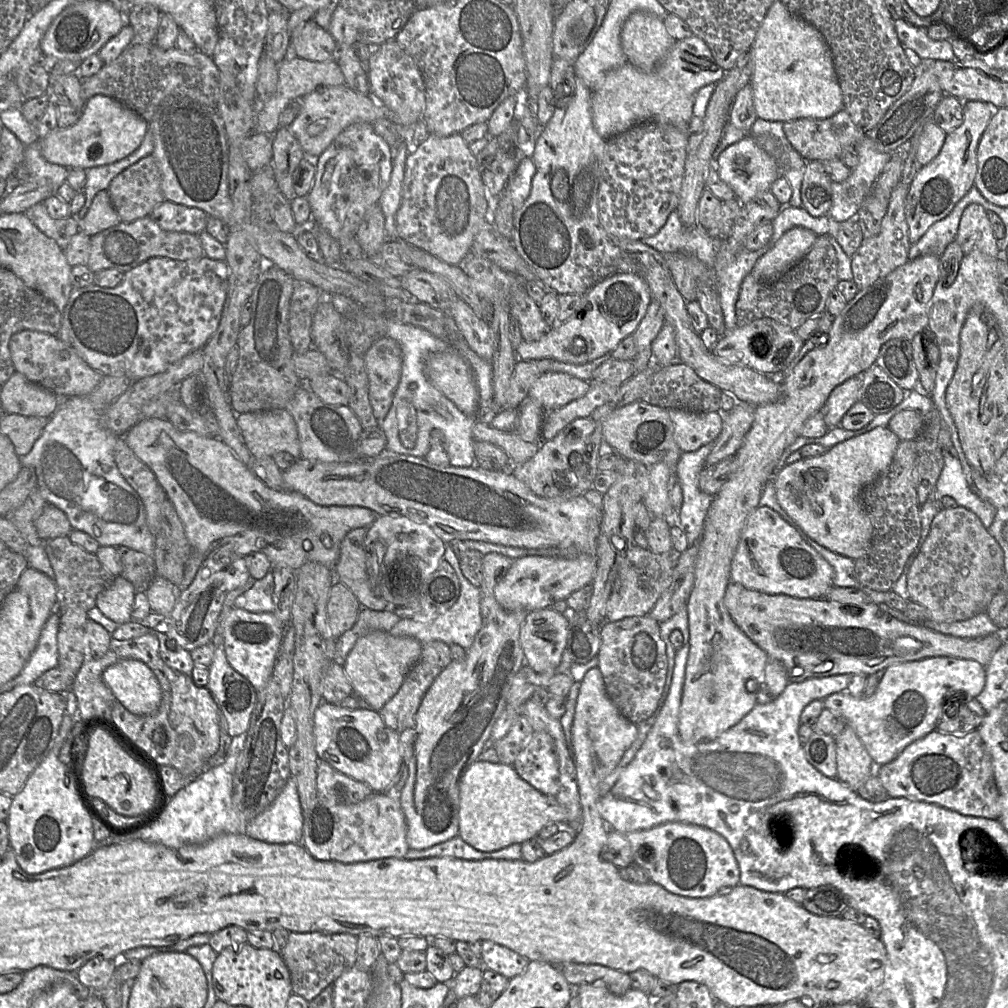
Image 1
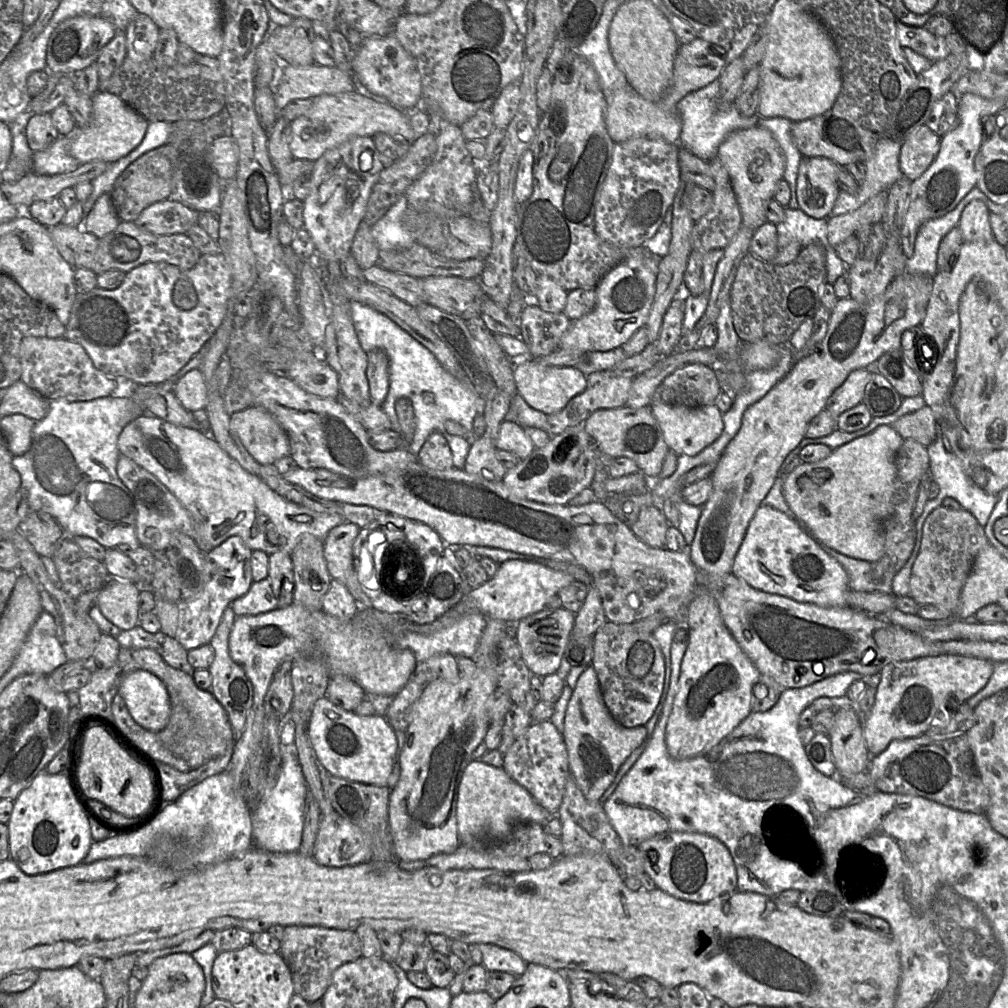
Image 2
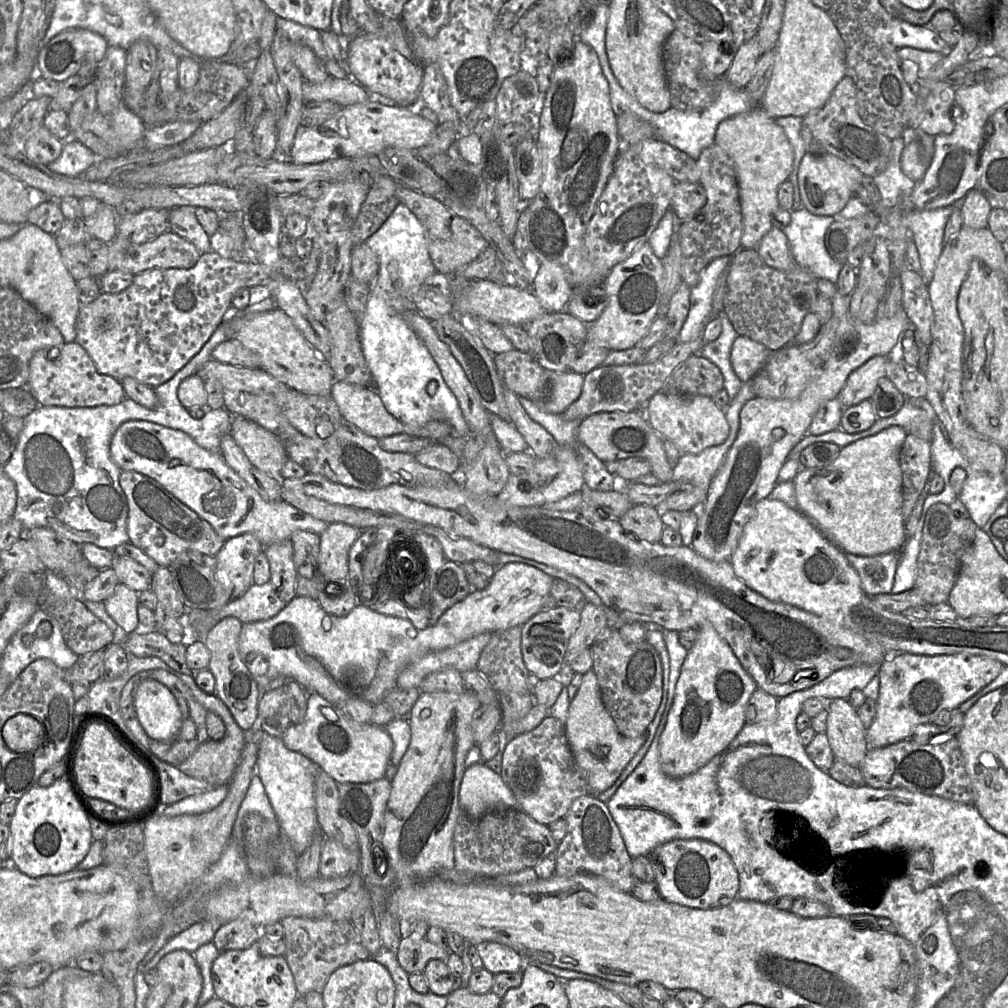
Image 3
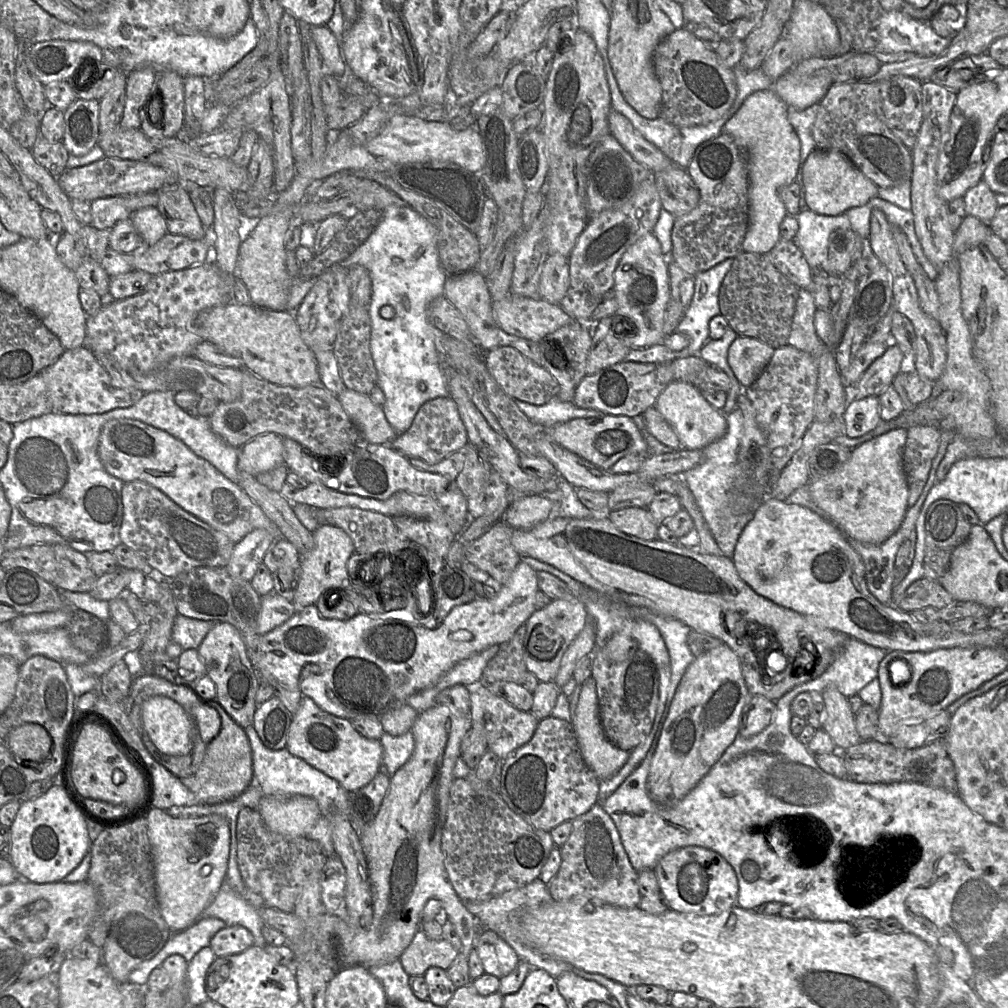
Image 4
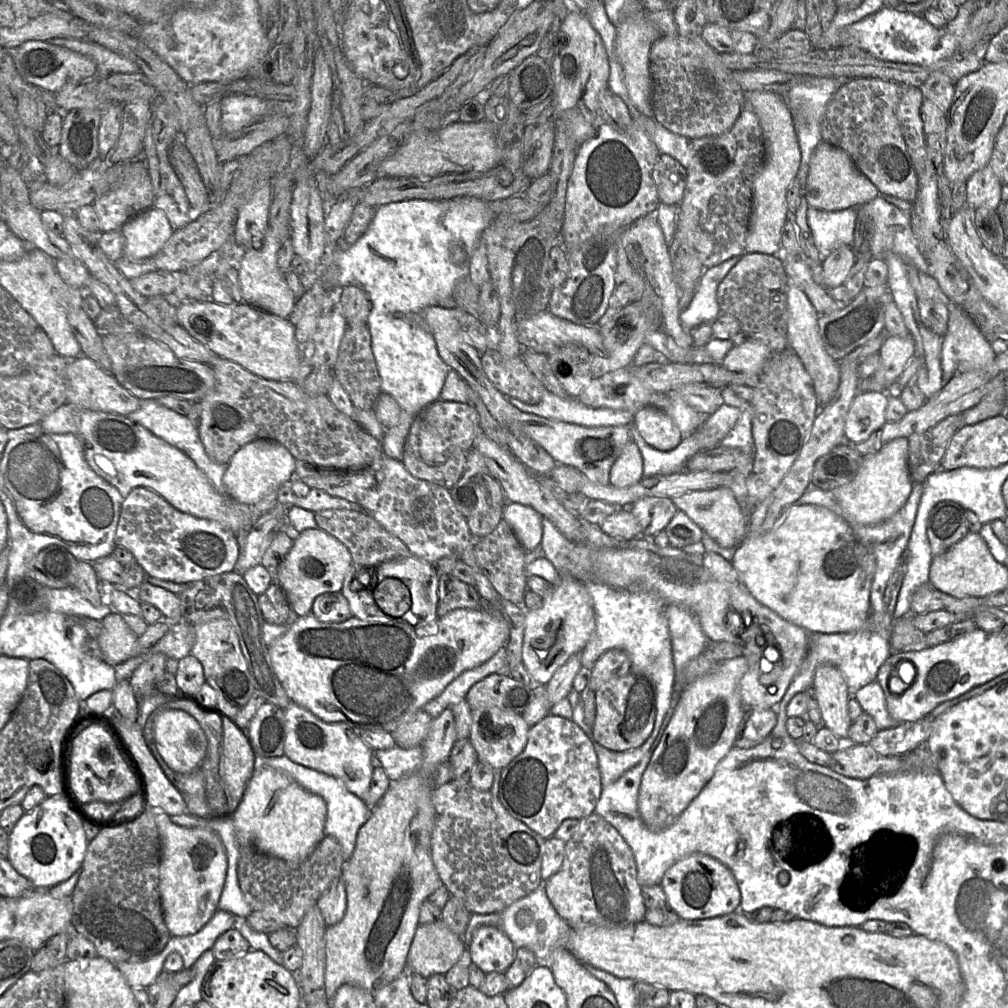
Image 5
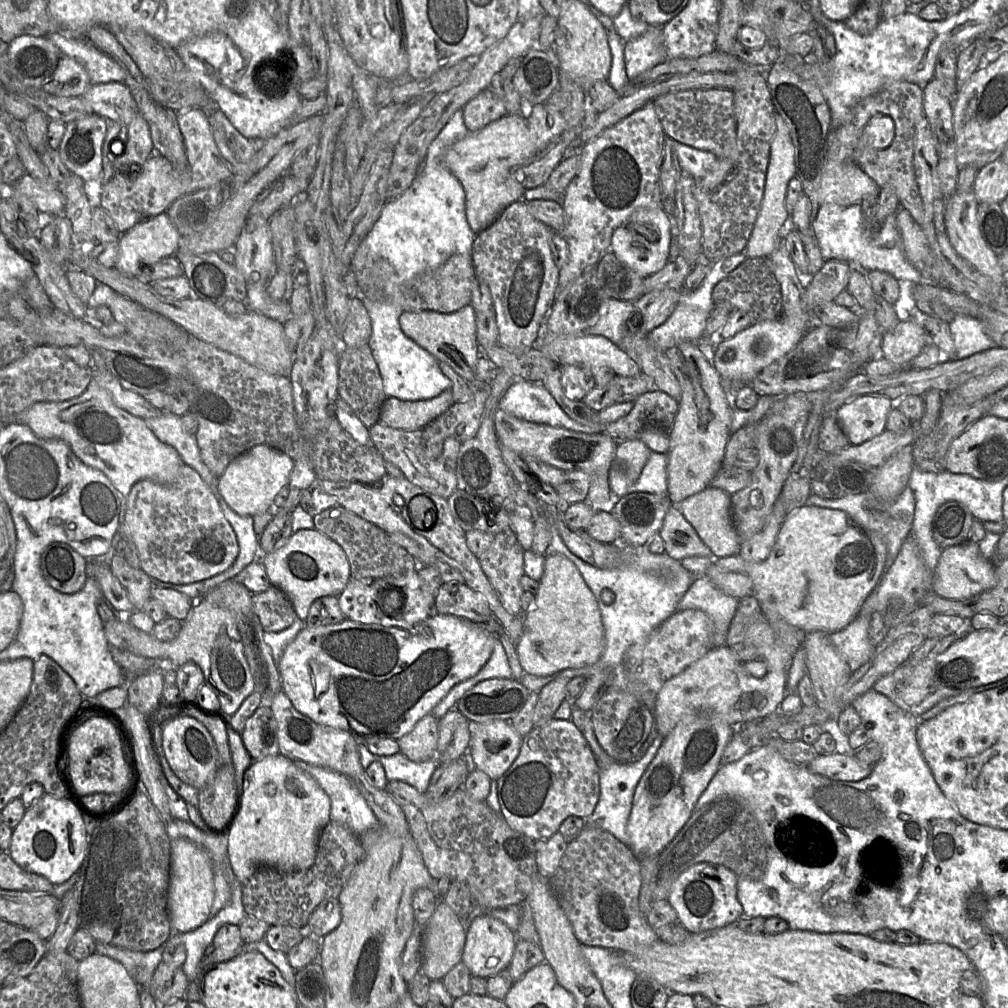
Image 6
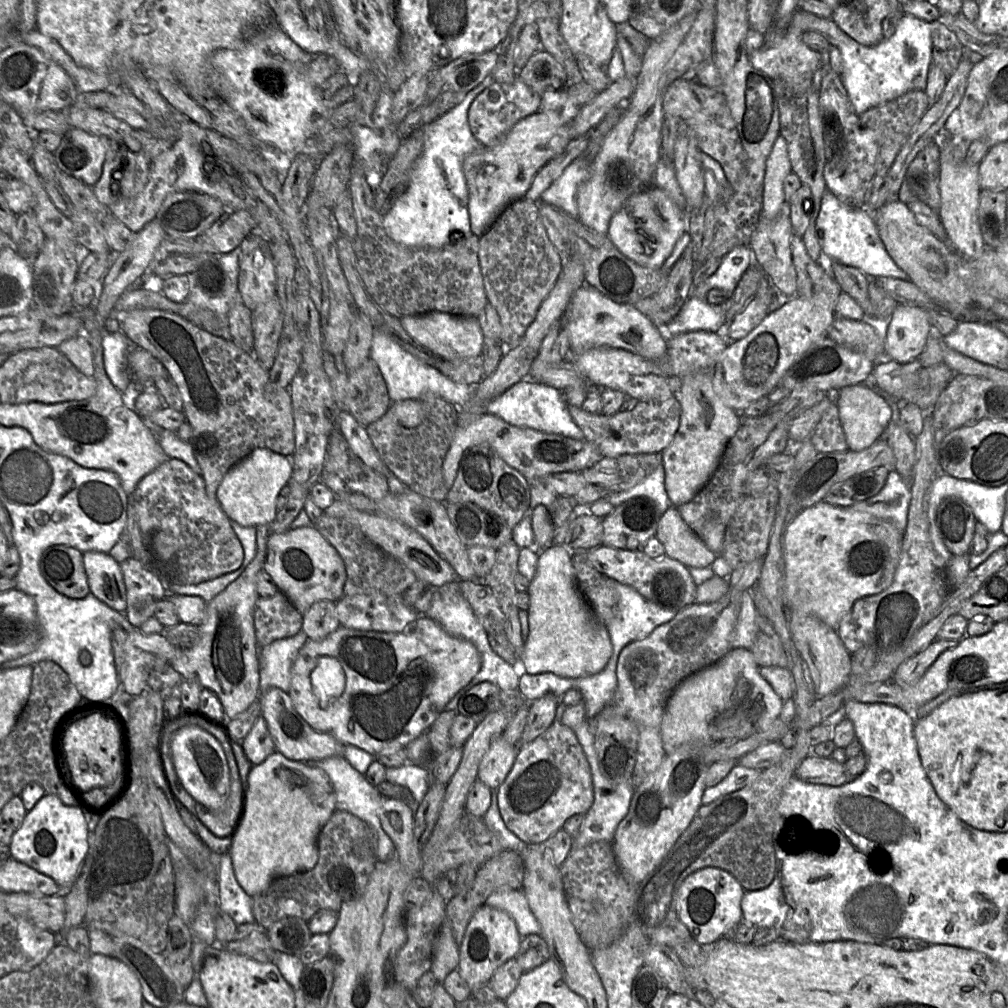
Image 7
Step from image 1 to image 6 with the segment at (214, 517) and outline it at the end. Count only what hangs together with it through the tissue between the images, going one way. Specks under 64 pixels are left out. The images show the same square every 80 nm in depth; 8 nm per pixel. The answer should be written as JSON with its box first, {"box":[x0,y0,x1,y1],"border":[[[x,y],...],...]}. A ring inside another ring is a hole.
{"box":[15,379,183,498],"border":[[[94,379],[79,397],[63,402],[35,403],[20,413],[15,423],[28,426],[39,438],[66,442],[82,463],[103,472],[125,498],[129,496],[132,487],[140,480],[149,479],[160,484],[174,482],[183,463],[173,447],[162,443],[142,418],[117,407],[107,390]]]}

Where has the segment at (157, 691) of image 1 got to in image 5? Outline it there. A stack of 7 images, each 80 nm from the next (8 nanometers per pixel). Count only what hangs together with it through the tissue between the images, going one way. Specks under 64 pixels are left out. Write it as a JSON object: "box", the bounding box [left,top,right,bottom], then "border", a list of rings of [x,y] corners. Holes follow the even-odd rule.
{"box":[151,708,207,773],"border":[[[174,708],[157,710],[151,715],[153,743],[170,769],[191,773],[200,768],[207,753],[207,738],[197,720],[189,713]]]}

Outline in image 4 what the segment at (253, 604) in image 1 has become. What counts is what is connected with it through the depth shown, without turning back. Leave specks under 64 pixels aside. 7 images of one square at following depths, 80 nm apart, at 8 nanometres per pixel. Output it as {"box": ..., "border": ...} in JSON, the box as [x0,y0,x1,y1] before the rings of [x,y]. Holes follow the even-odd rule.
{"box":[258,590,297,634],"border":[[[274,590],[261,596],[258,633],[266,634],[285,623],[297,611],[296,605]]]}

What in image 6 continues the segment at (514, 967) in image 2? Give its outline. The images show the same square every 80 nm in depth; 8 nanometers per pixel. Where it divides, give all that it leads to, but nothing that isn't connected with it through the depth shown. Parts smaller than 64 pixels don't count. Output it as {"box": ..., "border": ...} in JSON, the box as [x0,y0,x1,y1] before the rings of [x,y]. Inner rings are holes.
{"box":[461,915,516,979],"border":[[[479,915],[466,927],[461,961],[471,975],[487,979],[509,966],[516,943],[514,931],[504,922],[491,915]]]}

